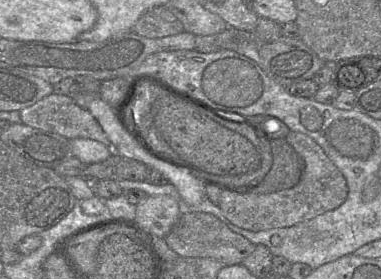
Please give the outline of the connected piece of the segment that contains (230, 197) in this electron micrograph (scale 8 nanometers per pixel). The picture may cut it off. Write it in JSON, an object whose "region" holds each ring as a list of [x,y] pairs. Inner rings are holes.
{"region":[[[290,131],[285,140],[303,161],[299,183],[293,188],[266,194],[222,191],[218,206],[234,225],[253,232],[291,227],[335,210],[346,201],[348,197],[346,179],[320,145],[308,135],[296,131]]]}

